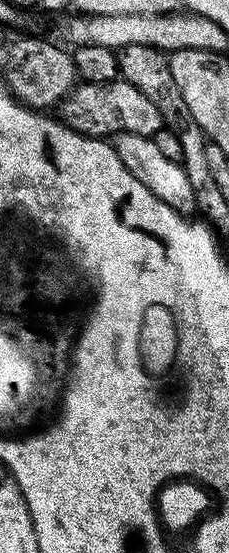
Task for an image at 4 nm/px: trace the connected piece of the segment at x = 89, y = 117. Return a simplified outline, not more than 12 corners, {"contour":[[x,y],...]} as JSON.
{"contour":[[120,79],[78,84],[60,118],[86,137],[156,138],[159,107]]}

